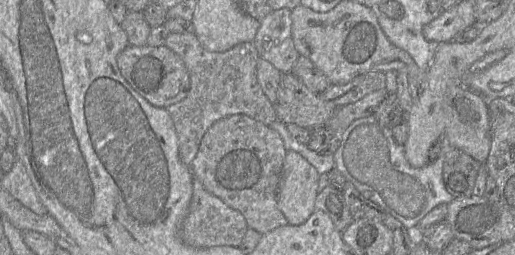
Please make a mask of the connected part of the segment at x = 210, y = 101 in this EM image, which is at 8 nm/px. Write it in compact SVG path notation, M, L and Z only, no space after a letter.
M193 32L169 33L165 46L183 61L190 78L187 96L165 109L172 118L178 138L180 160L190 167L206 131L218 120L243 114L269 126L277 120L274 105L263 93L257 80L255 45L245 42L224 52L206 50Z

